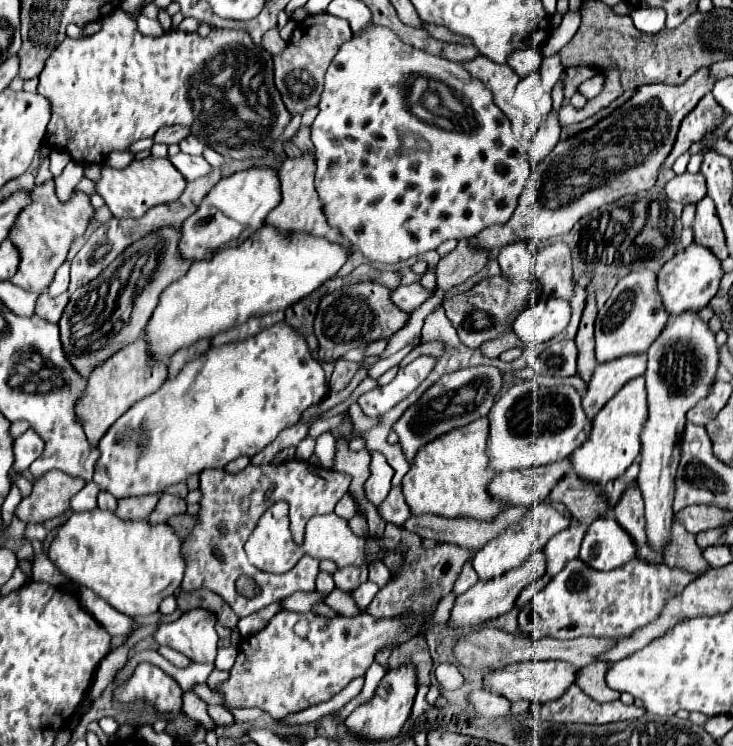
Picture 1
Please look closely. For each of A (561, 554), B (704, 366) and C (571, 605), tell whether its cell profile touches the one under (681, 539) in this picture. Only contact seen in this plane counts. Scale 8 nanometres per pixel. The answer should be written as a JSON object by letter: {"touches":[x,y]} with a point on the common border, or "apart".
{"A":"apart","B":{"touches":[670,536]},"C":{"touches":[679,568]}}

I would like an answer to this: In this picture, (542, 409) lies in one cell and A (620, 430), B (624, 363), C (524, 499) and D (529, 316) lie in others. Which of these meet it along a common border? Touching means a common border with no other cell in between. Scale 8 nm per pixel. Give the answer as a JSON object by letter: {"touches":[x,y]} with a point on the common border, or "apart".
{"A":{"touches":[584,441]},"B":{"touches":[583,410]},"C":{"touches":[547,463]},"D":"apart"}

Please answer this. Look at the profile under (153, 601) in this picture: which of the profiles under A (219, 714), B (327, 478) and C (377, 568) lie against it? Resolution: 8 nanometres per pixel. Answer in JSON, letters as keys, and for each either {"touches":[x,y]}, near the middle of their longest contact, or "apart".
{"A":"apart","B":{"touches":[185,564]},"C":"apart"}

